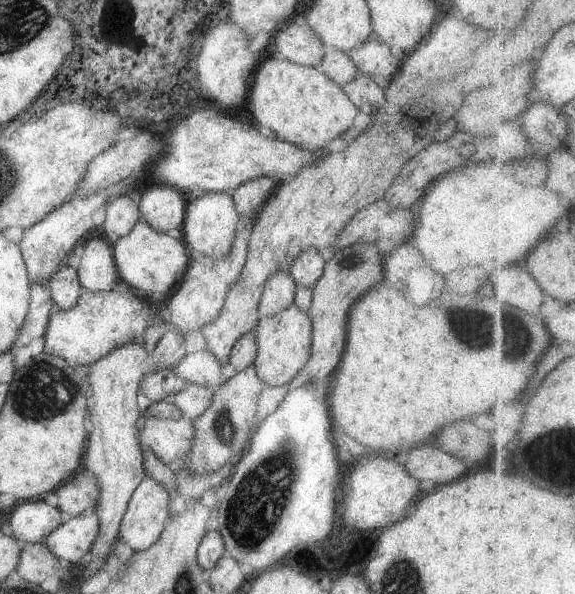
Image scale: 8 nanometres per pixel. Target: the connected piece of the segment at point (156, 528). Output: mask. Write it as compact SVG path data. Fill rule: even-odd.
M146 477L135 491L132 493L125 515L120 523L120 540L127 544L133 551L143 551L150 548L165 529L166 523L170 518L168 506L170 504L170 490L156 482L150 477Z

